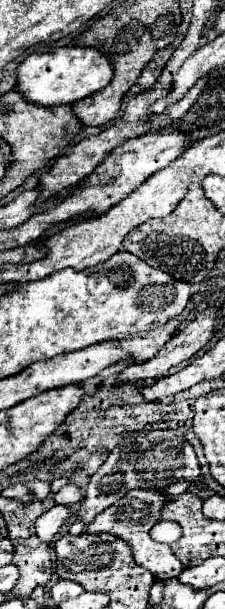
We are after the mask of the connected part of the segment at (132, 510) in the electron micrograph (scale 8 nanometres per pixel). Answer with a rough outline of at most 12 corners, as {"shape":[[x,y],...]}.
{"shape":[[133,489],[87,525],[117,535],[157,579],[185,569],[149,537],[169,497]]}

